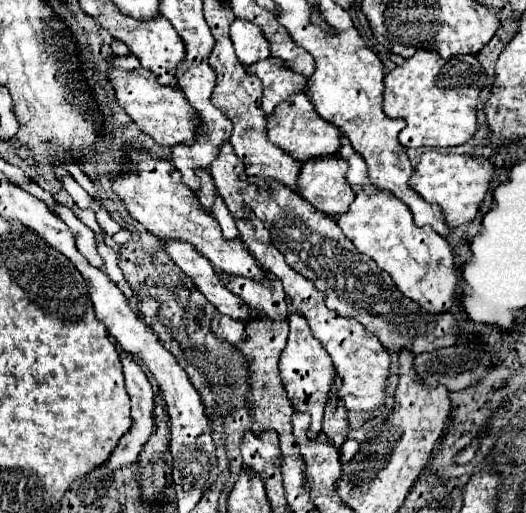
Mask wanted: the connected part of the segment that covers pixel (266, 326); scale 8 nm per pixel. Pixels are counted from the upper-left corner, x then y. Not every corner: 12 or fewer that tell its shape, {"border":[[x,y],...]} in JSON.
{"border":[[222,275],[262,319],[216,313],[212,331],[250,361],[252,433],[292,427],[278,359],[288,337],[282,283]]}

